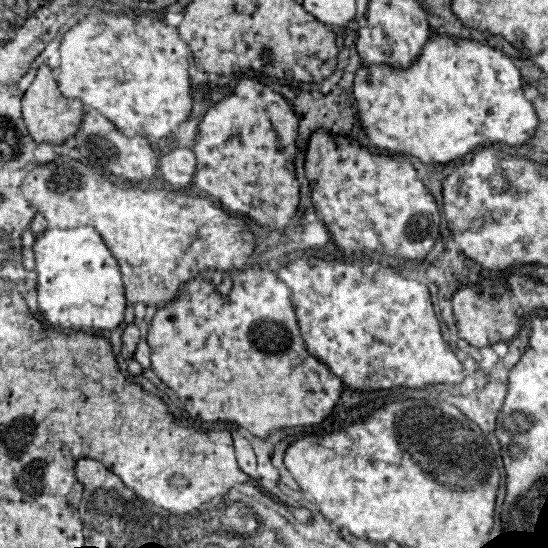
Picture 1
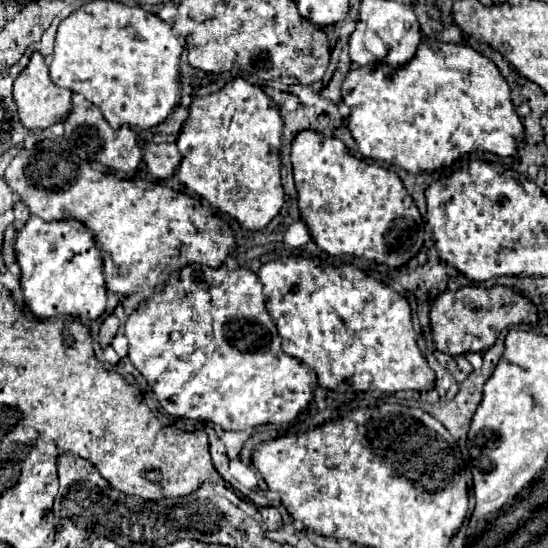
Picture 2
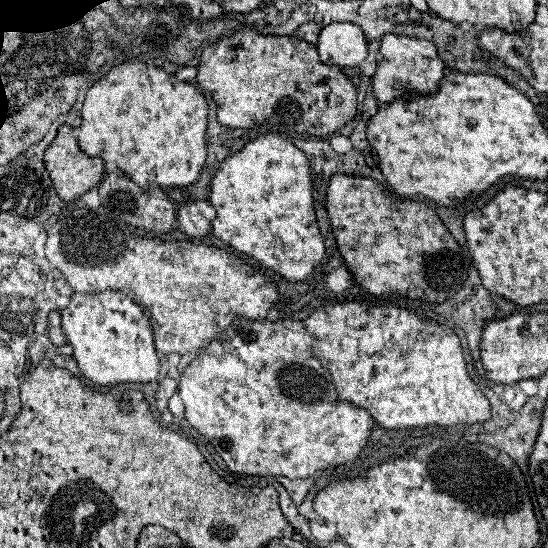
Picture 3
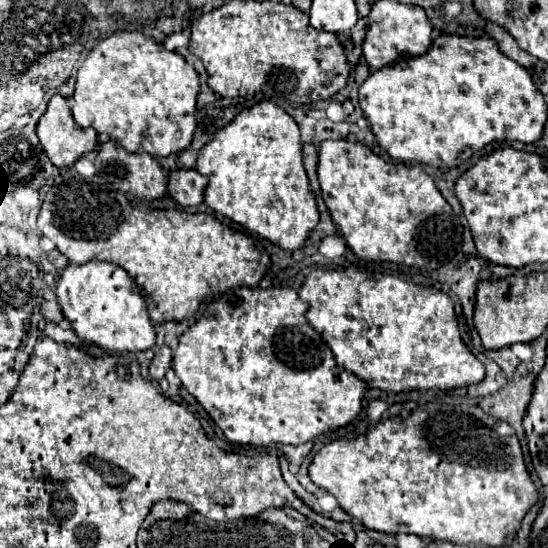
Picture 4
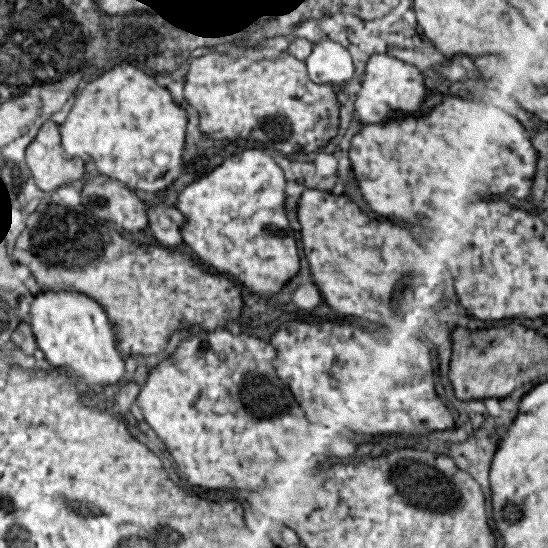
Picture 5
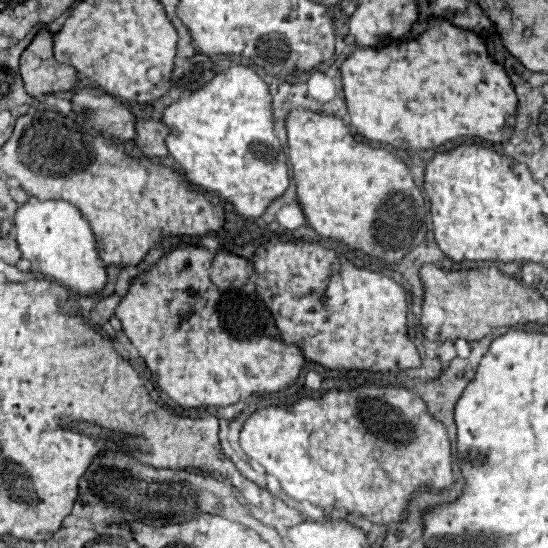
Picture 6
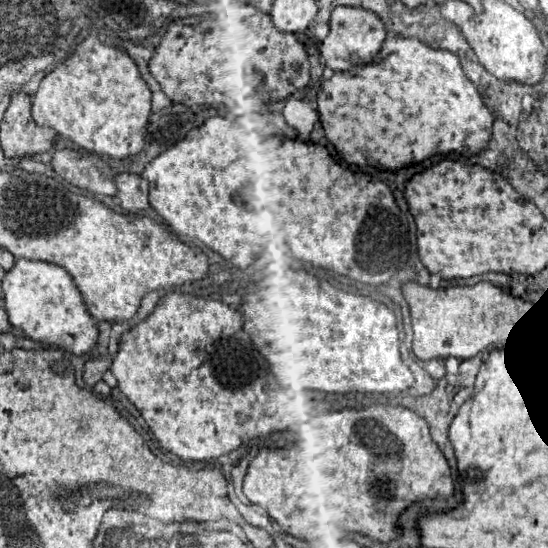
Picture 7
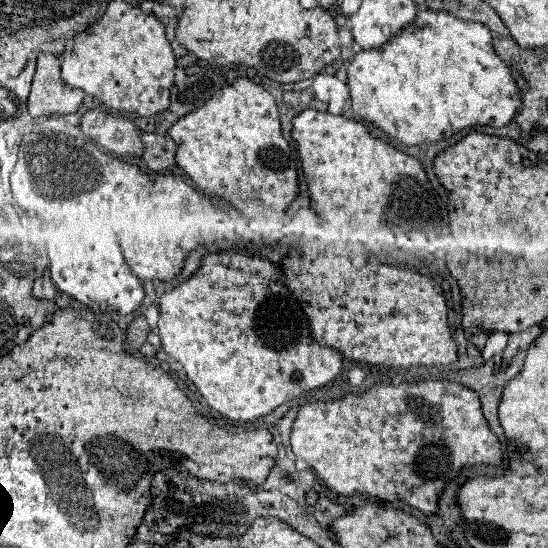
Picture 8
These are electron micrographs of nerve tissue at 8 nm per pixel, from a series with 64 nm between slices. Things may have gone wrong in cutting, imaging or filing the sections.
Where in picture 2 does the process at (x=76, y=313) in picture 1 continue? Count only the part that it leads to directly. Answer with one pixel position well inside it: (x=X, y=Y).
(x=61, y=269)

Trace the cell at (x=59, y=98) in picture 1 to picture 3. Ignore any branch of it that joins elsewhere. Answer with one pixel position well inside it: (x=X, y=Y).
(x=74, y=174)

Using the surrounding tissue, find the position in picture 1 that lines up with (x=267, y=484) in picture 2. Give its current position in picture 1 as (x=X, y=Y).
(x=295, y=482)

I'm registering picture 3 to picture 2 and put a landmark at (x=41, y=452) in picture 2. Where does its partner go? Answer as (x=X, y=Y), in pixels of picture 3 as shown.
(x=111, y=524)

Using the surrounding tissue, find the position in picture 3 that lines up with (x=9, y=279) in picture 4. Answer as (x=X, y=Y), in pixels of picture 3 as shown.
(x=12, y=306)

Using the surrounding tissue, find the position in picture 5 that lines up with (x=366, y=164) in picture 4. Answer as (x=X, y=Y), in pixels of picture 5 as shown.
(x=351, y=220)

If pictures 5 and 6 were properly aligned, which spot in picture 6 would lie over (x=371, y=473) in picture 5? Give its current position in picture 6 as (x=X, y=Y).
(x=341, y=411)

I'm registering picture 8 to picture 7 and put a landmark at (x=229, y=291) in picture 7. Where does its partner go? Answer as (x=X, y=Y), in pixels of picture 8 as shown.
(x=276, y=249)

